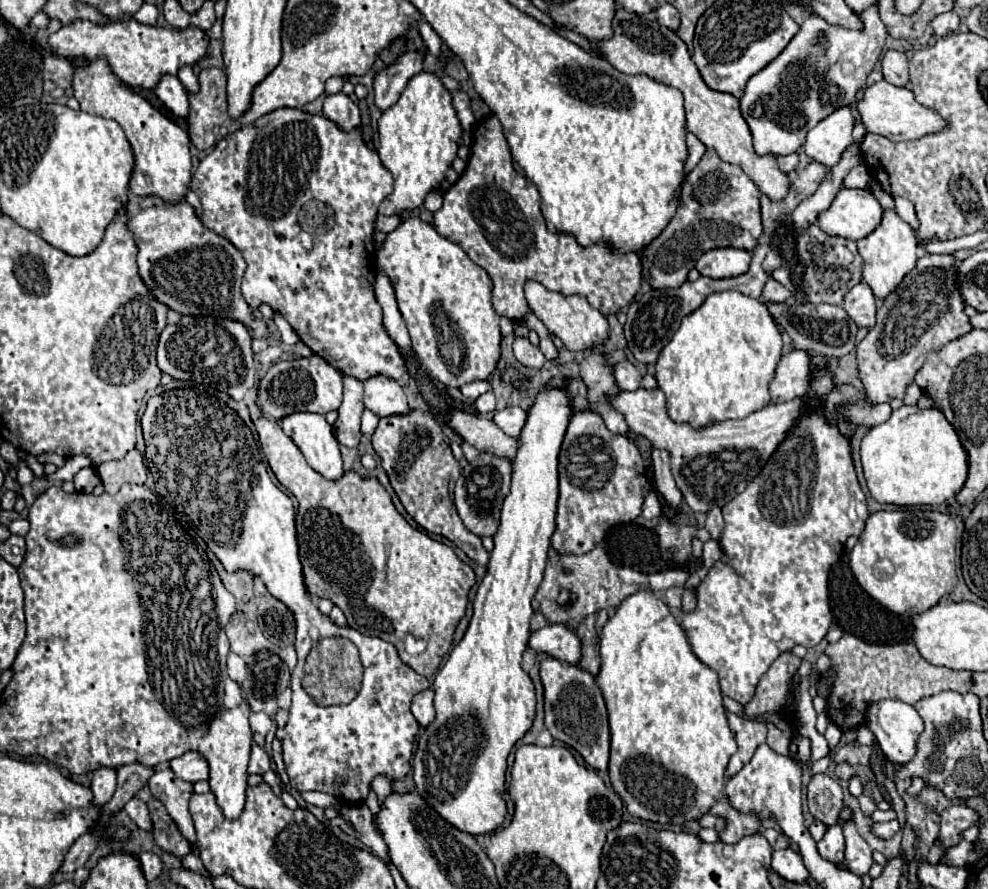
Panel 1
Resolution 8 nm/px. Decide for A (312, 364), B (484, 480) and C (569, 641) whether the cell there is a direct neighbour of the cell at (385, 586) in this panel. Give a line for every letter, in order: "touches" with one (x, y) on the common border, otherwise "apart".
A: touches (271, 417)
B: apart
C: apart

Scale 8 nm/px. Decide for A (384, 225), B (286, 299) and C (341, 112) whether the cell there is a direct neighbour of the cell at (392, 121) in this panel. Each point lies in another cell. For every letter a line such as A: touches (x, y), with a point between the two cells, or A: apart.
A: touches (391, 215)
B: touches (391, 176)
C: apart

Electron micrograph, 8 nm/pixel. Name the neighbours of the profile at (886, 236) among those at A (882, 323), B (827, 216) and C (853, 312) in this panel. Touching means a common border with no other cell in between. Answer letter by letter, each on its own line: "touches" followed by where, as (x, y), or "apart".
A: touches (903, 277)
B: touches (874, 228)
C: touches (870, 289)

